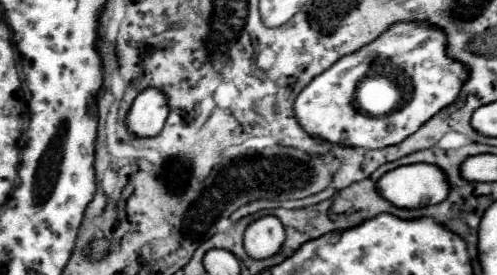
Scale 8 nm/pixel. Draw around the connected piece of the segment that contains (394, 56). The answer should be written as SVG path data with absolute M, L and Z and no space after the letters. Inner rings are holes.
M397 21L375 41L341 57L335 65L317 75L299 93L295 113L303 129L319 139L337 145L383 149L401 143L435 113L451 105L459 97L467 77L469 69L461 61L455 61L447 55L447 35L441 27L425 21ZM367 75L383 75L397 85L401 91L397 111L371 117L353 107L357 83Z

